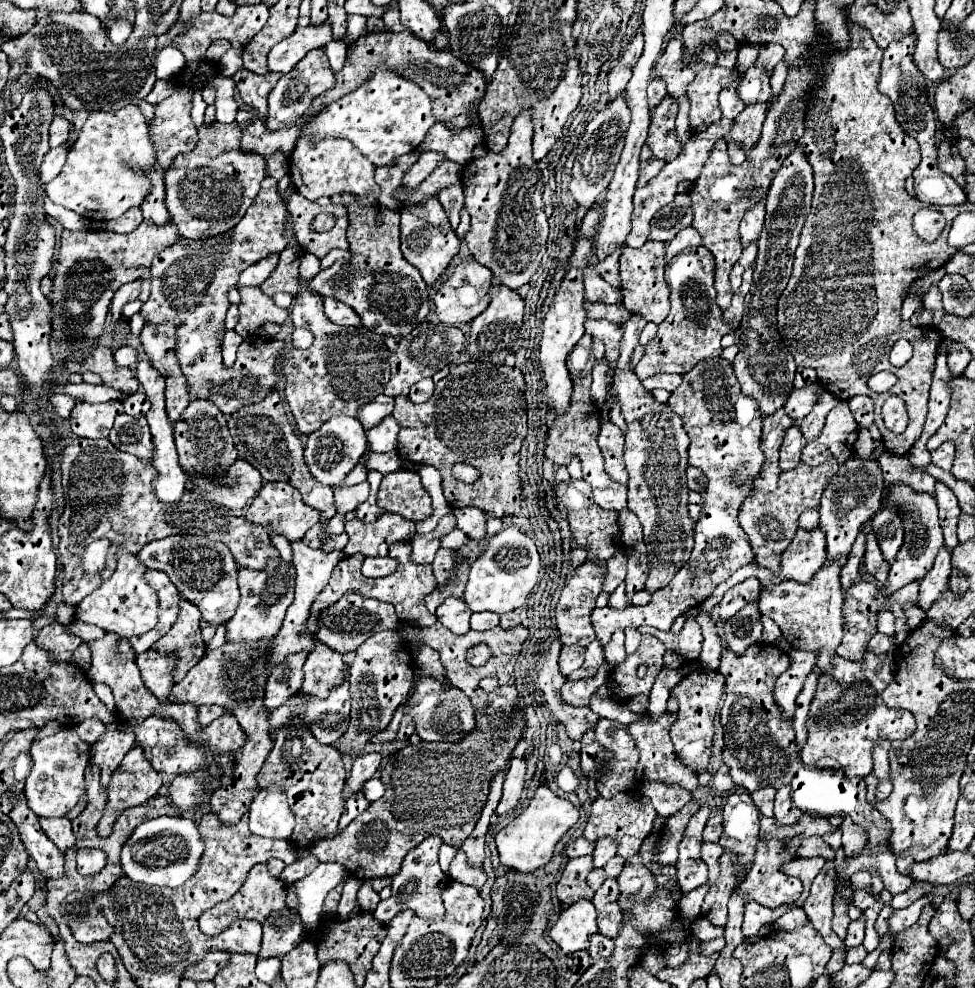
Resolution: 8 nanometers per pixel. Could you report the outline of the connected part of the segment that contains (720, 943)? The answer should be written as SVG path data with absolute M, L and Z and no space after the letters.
M718 937L718 939L712 939L712 941L700 943L700 953L702 955L712 955L712 953L718 953L722 947L724 947L724 937Z

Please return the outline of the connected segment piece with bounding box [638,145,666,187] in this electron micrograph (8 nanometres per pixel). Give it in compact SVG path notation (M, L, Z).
M644 145L642 153L640 153L640 175L638 175L638 187L648 185L648 181L654 179L654 177L662 171L664 165L666 165L666 163L660 161L660 159L656 159L654 153L652 153L652 149L650 149L648 145Z

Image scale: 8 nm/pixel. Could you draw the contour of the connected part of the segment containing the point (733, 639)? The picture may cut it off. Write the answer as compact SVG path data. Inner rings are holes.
M748 603L732 619L726 619L724 639L728 647L738 655L742 655L750 645L762 641L762 623L756 603Z

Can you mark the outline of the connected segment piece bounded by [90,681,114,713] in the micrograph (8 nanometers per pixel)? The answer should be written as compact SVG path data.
M90 681L90 685L92 685L92 689L94 689L94 693L98 695L98 699L114 713L114 699L112 699L112 693L110 693L110 687L108 685L104 685L104 683L94 683L94 681Z

